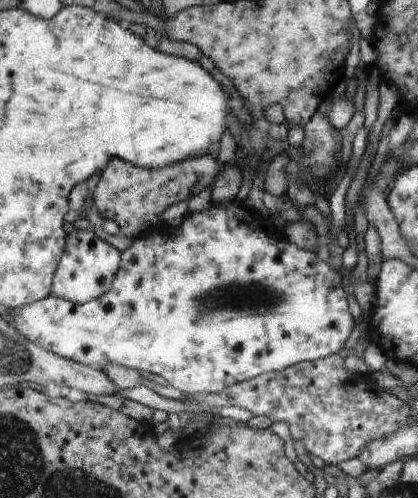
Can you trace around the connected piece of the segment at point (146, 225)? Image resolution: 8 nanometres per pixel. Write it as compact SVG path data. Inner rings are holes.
M210 155L179 160L158 168L140 168L120 158L112 158L100 174L100 180L92 193L93 201L104 219L118 224L122 236L144 237L161 222L160 216L166 208L186 198L190 200L210 182L215 182L216 176L225 166L226 164L218 165L217 158Z

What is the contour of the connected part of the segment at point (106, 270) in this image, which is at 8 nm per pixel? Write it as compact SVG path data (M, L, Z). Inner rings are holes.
M75 230L66 241L65 254L53 278L52 294L76 304L97 300L111 289L120 270L121 252L93 232Z

